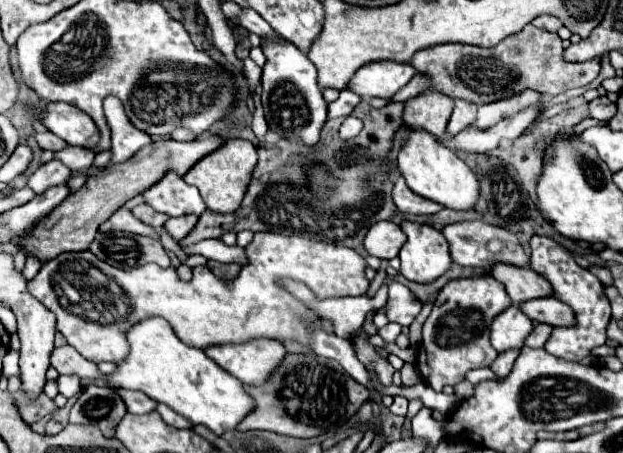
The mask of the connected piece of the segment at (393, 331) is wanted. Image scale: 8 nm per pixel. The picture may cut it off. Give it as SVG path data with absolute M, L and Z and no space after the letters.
M388 323L386 327L382 327L382 329L378 329L378 335L386 341L386 343L394 343L396 341L396 337L402 333L402 327L400 325L396 325L396 323Z

